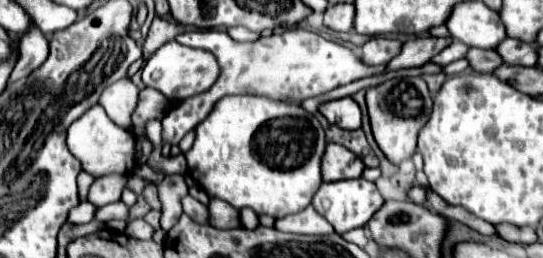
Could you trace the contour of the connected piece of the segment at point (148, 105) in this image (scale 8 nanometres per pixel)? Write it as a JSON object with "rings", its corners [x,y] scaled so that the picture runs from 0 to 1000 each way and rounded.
{"rings":[[[265,341],[258,357],[258,388],[254,388],[254,411],[243,442],[243,481],[247,481],[247,519],[254,527],[269,527],[269,473],[273,465],[298,465],[309,434],[313,403],[309,403],[309,380],[284,349],[284,341]]]}

